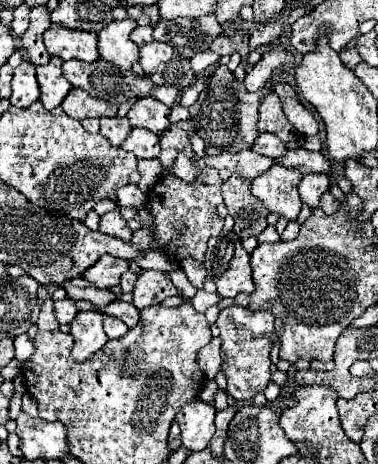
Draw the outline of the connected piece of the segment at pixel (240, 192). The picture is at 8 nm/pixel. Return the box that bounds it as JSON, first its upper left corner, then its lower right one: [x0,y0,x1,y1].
[221,175,269,237]

